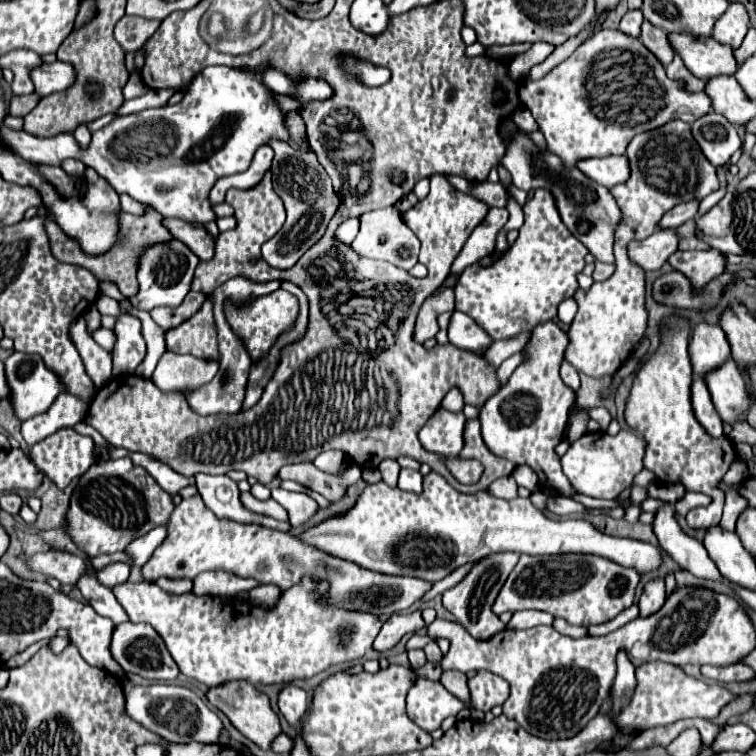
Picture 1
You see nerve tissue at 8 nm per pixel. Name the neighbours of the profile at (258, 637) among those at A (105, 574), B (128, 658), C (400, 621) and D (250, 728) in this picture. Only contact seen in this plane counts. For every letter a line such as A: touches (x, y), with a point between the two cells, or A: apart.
A: touches (118, 584)
B: touches (162, 640)
C: touches (376, 636)
D: touches (234, 680)

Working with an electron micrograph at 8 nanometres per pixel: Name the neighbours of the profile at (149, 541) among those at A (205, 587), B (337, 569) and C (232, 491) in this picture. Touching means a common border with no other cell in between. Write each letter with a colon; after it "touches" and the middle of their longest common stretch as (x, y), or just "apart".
A: apart
B: touches (159, 546)
C: apart

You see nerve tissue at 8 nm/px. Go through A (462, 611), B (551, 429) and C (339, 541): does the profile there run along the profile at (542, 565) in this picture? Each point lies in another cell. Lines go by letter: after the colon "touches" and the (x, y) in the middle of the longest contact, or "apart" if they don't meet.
A: touches (502, 586)
B: apart
C: touches (585, 553)

